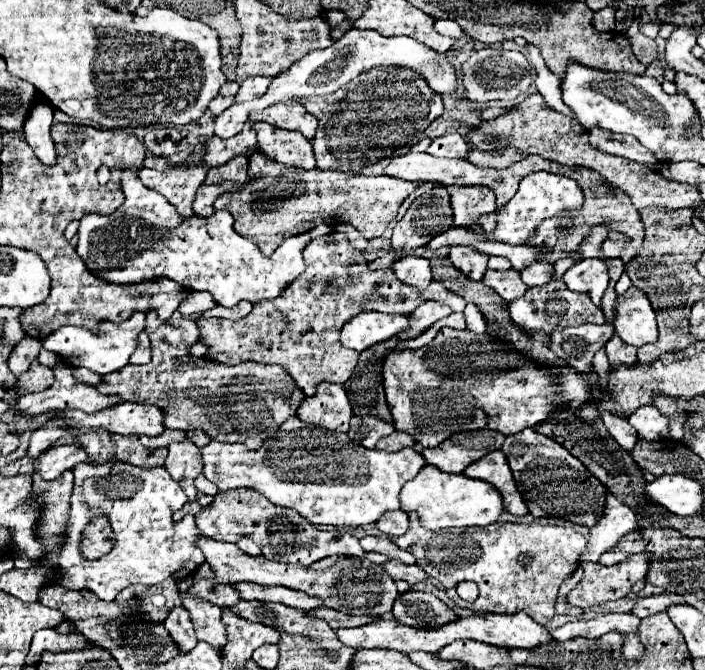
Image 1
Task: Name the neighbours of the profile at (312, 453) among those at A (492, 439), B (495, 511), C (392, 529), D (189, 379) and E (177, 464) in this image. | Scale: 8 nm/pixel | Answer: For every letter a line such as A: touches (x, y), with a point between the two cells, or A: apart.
A: touches (422, 456)
B: touches (405, 483)
C: touches (385, 513)
D: touches (249, 447)
E: touches (201, 461)

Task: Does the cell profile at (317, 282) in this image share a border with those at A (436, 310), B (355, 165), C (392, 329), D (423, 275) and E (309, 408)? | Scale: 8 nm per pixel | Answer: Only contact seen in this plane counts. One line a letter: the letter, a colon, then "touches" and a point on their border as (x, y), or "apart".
A: touches (433, 300)
B: apart
C: touches (358, 314)
D: touches (407, 283)
E: touches (322, 382)

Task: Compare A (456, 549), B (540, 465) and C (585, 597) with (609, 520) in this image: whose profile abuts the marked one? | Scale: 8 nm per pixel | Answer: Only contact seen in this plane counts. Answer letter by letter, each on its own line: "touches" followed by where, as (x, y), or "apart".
A: touches (584, 550)
B: touches (603, 512)
C: touches (590, 561)

